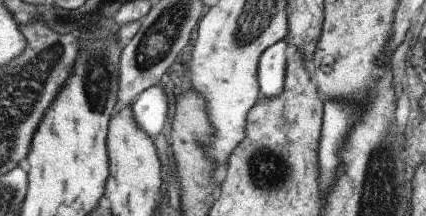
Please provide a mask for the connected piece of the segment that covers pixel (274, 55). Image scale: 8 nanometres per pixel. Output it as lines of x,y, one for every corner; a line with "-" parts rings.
285,40
276,42
259,57
258,83
261,97
276,97
281,94
289,57
290,47

